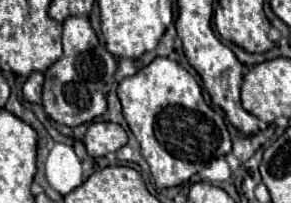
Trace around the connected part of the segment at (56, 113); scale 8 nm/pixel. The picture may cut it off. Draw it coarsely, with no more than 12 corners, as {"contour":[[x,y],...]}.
{"contour":[[87,16],[63,22],[43,108],[79,126],[107,110],[117,60]]}

